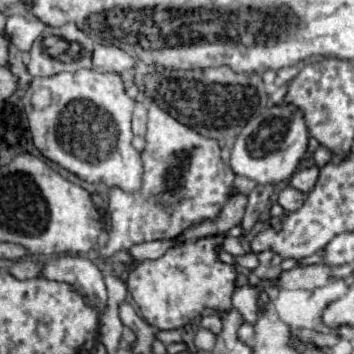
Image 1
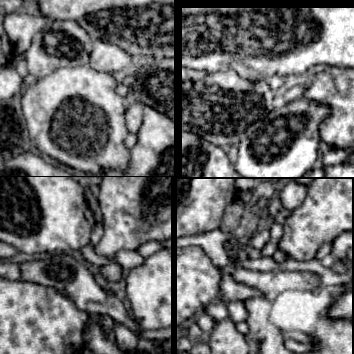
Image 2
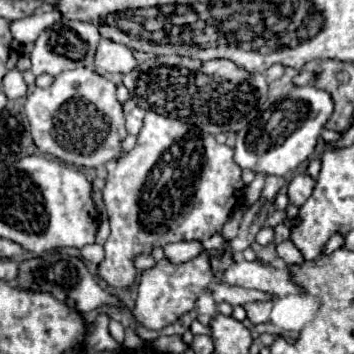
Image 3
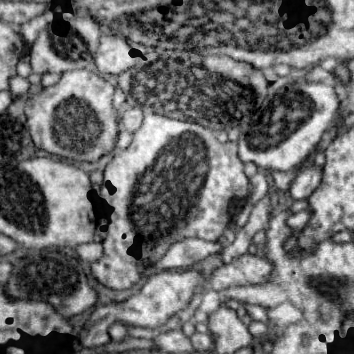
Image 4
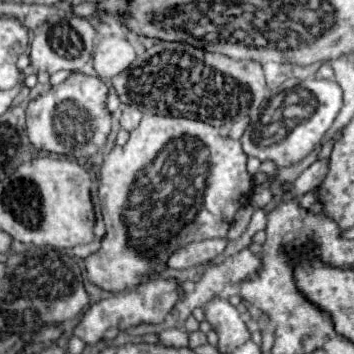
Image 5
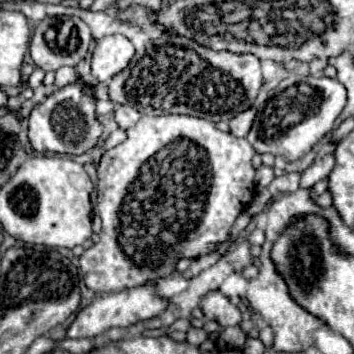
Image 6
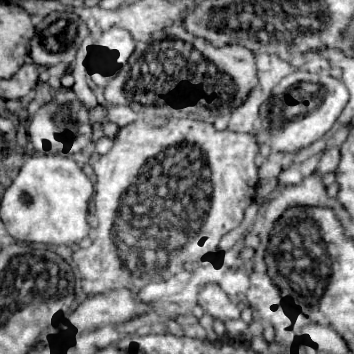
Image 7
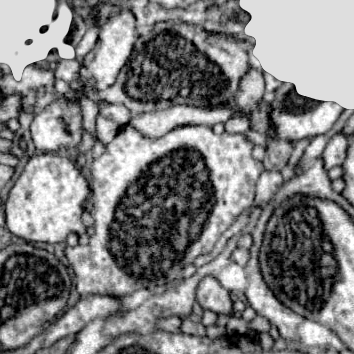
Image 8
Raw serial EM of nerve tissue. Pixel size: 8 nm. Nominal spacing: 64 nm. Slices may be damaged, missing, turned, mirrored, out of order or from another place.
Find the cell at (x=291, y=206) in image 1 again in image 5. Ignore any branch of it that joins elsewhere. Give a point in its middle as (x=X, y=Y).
(x=311, y=179)

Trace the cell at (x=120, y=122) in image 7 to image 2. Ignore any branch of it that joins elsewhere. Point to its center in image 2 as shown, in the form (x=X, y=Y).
(x=136, y=112)

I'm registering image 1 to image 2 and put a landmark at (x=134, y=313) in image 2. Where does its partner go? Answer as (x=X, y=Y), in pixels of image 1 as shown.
(x=141, y=313)

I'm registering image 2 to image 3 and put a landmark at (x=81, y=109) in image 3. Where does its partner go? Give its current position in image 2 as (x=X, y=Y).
(x=78, y=108)

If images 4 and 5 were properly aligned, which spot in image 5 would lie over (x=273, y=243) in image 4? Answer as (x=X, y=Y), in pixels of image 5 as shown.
(x=273, y=243)

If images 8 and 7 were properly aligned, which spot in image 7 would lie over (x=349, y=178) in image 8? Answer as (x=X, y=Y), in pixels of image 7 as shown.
(x=349, y=178)

